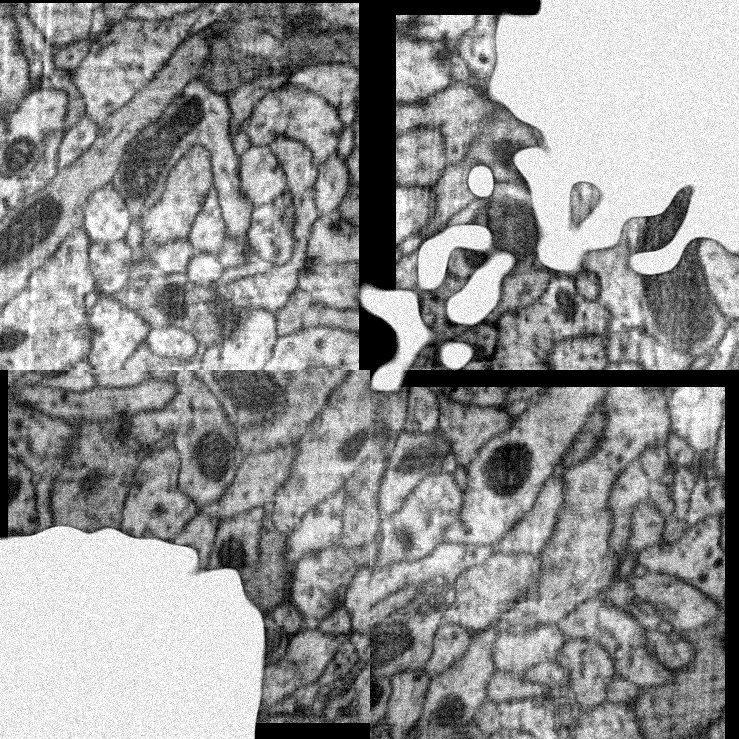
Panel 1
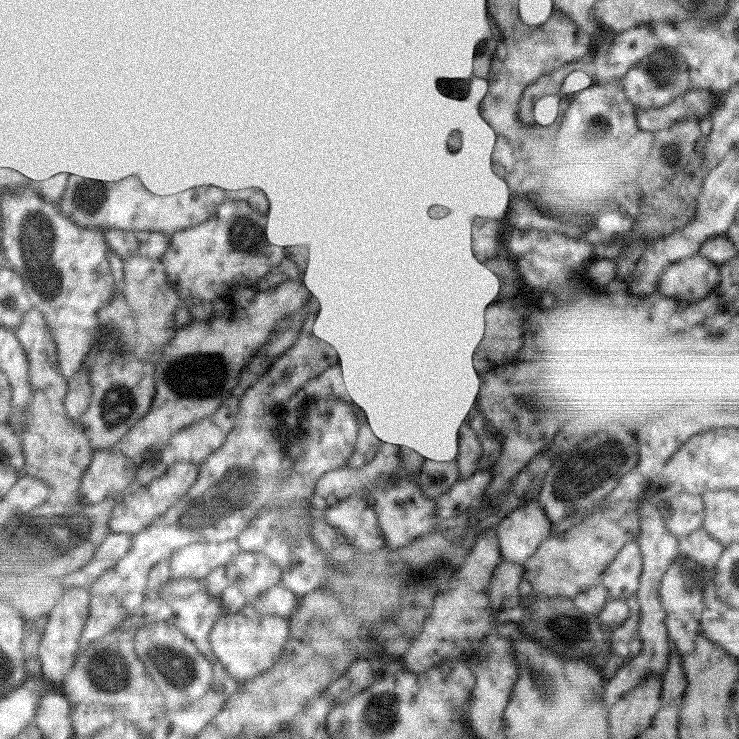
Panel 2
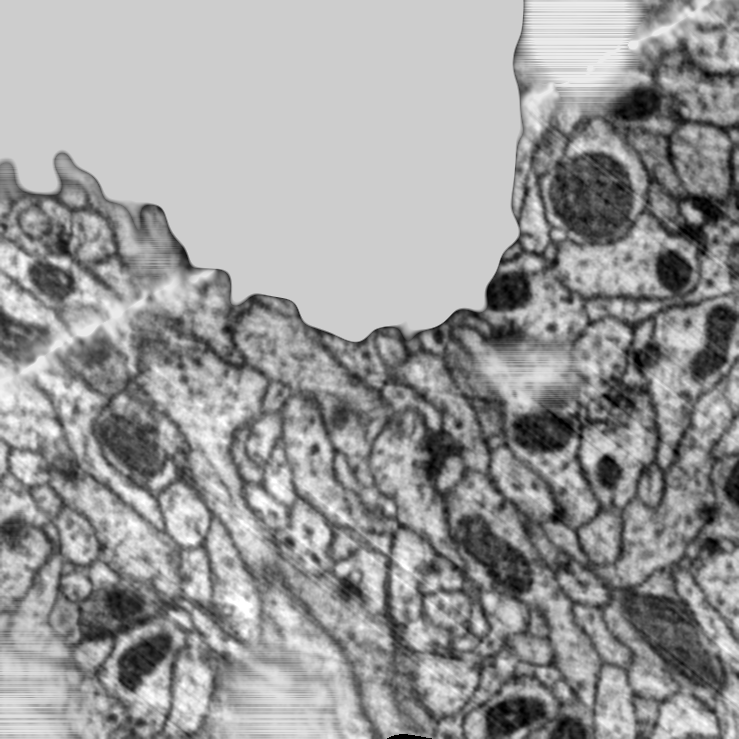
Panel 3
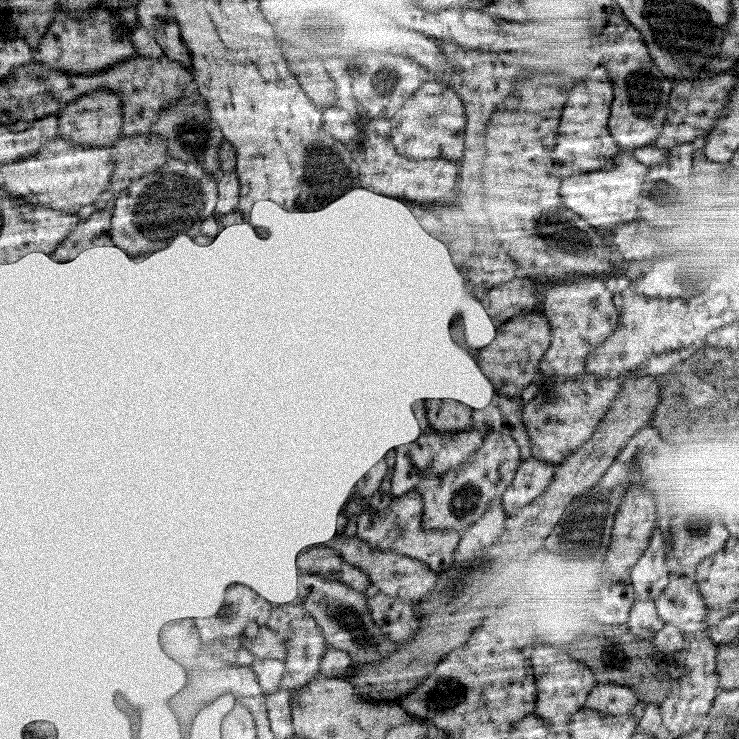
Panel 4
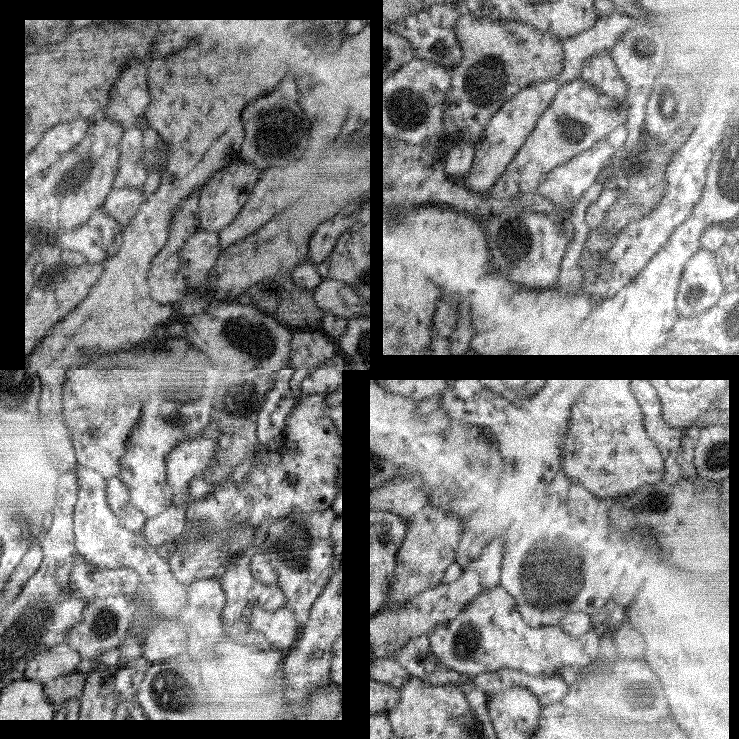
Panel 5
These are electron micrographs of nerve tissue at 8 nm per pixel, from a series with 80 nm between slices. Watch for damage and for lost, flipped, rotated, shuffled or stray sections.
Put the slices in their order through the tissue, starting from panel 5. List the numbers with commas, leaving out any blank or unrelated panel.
5, 3, 2, 1, 4

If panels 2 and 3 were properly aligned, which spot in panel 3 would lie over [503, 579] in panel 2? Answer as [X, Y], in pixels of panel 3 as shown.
[197, 571]

